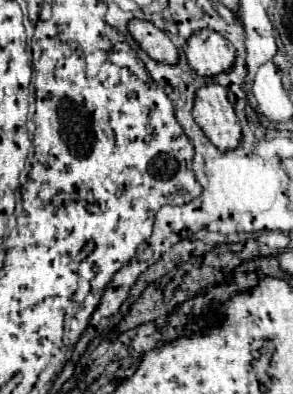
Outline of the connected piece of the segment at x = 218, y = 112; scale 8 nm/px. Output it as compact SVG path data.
M212 82L198 88L192 116L220 152L232 150L240 144L240 122L220 84Z

